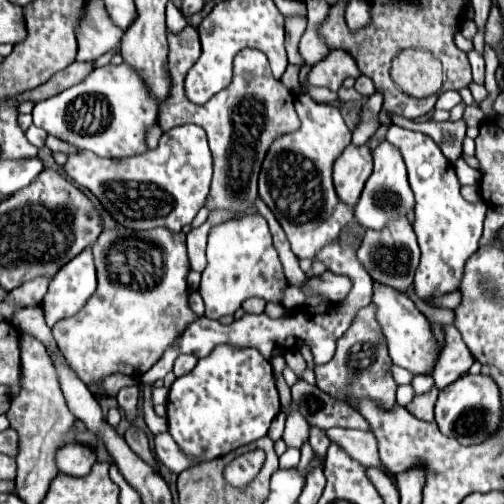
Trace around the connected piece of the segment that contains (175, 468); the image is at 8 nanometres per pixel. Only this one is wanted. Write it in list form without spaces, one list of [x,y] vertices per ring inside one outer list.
[[[168,432],[154,436],[154,454],[156,454],[156,460],[174,474],[180,474],[182,470],[192,466],[192,462],[182,454],[182,450],[176,446],[176,442]]]

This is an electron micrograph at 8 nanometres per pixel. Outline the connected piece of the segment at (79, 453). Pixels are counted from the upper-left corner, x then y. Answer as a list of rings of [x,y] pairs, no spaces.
[[[70,442],[56,454],[58,470],[70,476],[86,476],[96,462],[96,452],[80,442]]]

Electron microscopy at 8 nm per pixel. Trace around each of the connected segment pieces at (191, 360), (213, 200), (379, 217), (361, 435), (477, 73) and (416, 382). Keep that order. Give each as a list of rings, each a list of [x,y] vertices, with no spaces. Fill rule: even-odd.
[[[182,354],[178,360],[176,360],[176,364],[174,364],[174,374],[176,376],[184,376],[184,374],[188,374],[194,366],[196,366],[196,356],[194,354]]]
[[[186,26],[180,34],[168,34],[168,44],[172,90],[160,106],[158,126],[162,128],[162,132],[168,132],[182,124],[202,126],[208,134],[208,144],[214,158],[214,178],[204,206],[210,212],[228,210],[232,214],[246,214],[258,198],[258,172],[268,146],[274,138],[300,128],[300,120],[294,110],[294,94],[288,92],[282,82],[272,76],[268,58],[260,50],[248,48],[234,58],[232,84],[224,92],[212,96],[206,104],[194,104],[184,94],[184,78],[194,60],[198,60],[200,56],[198,30]]]
[[[384,140],[372,152],[372,156],[374,156],[374,170],[372,170],[372,174],[370,174],[364,190],[362,190],[360,202],[356,204],[354,218],[364,228],[384,230],[384,226],[388,226],[388,222],[396,220],[398,216],[406,216],[410,210],[414,210],[416,202],[414,202],[414,194],[412,194],[410,184],[408,184],[406,166],[404,166],[404,160],[402,160],[400,152]]]
[[[332,428],[332,430],[326,430],[326,436],[330,438],[330,442],[336,442],[342,450],[346,450],[348,456],[352,456],[352,460],[360,462],[362,466],[382,468],[380,458],[378,458],[376,438],[372,432]]]
[[[472,48],[468,52],[468,60],[470,60],[470,66],[472,66],[474,82],[476,84],[484,84],[484,58],[482,58],[482,54],[478,54],[478,50]]]
[[[418,374],[418,376],[414,376],[410,386],[414,388],[414,394],[420,396],[420,394],[426,394],[426,392],[430,392],[434,388],[434,380],[432,380],[430,374]]]

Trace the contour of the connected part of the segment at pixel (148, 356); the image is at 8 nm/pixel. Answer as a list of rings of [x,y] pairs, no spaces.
[[[112,228],[100,234],[96,244],[92,246],[92,252],[98,272],[98,290],[88,298],[88,302],[78,314],[56,322],[56,326],[52,328],[56,344],[86,386],[100,384],[106,376],[118,372],[142,376],[160,360],[164,350],[174,344],[174,340],[184,332],[184,328],[198,318],[188,308],[186,274],[190,266],[186,256],[184,232],[174,234],[166,228],[154,228],[148,232]]]

